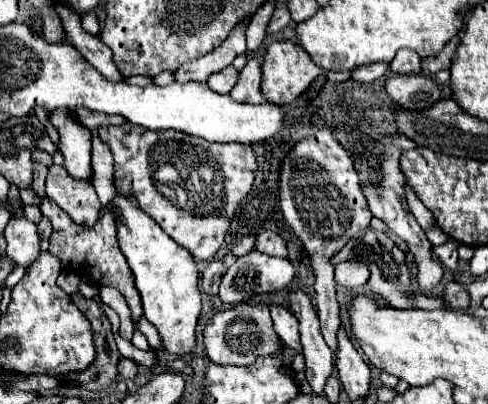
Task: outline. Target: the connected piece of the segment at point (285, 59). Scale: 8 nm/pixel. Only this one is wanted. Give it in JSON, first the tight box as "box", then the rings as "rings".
{"box":[261,40,351,104],"rings":[[[273,40],[269,46],[267,46],[267,52],[265,52],[265,58],[263,58],[263,80],[261,80],[261,92],[263,96],[273,102],[273,104],[289,104],[293,102],[319,74],[324,73],[327,79],[333,78],[335,83],[347,81],[351,78],[351,71],[349,72],[333,72],[324,71],[311,60],[311,56],[305,52],[303,46],[299,44],[293,44],[291,40]]]}

